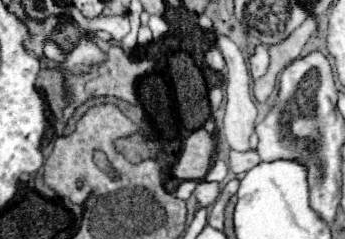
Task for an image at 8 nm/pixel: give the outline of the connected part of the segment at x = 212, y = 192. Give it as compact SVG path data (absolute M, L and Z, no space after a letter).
M199 181L197 183L197 189L195 189L195 199L197 199L197 205L195 209L203 209L203 207L209 207L215 203L215 199L219 197L219 189L221 185L219 183L207 183L207 181Z

